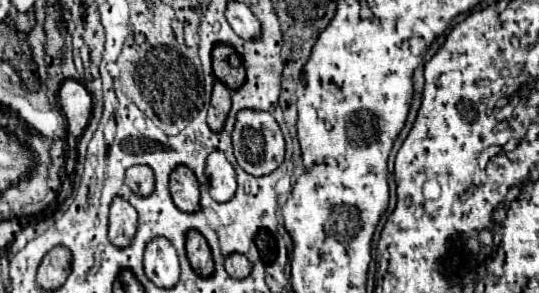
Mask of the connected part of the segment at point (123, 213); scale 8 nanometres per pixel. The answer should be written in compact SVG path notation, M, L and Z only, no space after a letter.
M115 198L109 212L109 240L117 248L127 248L137 232L137 212L125 198Z

